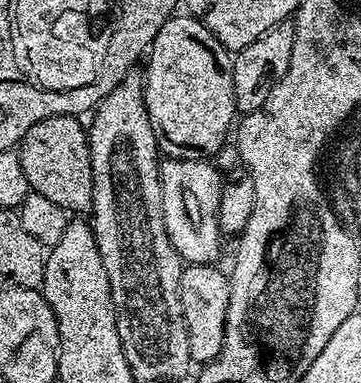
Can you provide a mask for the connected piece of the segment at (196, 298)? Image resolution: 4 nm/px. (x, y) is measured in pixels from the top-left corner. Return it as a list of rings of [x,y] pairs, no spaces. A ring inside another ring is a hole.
[[[191,263],[183,266],[180,277],[180,305],[188,329],[190,357],[195,364],[205,365],[220,353],[226,328],[228,297],[230,296],[230,276],[218,265]]]

